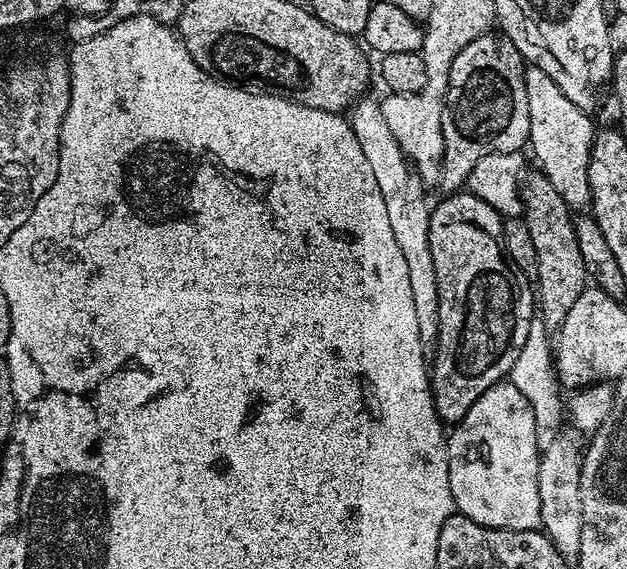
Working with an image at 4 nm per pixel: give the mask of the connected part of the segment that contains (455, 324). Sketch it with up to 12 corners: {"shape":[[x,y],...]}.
{"shape":[[431,207],[430,393],[443,425],[509,377],[536,320],[504,220]]}

